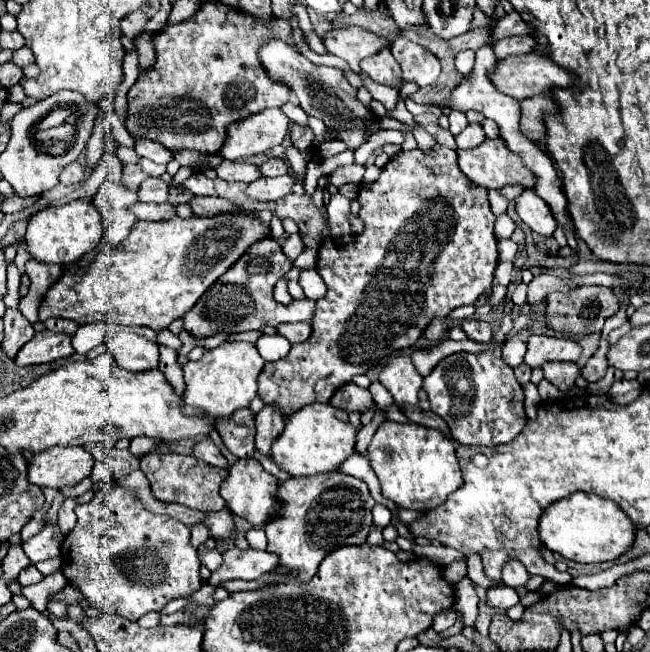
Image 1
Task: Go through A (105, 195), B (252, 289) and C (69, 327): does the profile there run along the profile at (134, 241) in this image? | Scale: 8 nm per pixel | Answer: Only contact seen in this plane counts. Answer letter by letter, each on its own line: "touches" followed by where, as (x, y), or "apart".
A: touches (126, 235)
B: touches (224, 273)
C: touches (67, 318)

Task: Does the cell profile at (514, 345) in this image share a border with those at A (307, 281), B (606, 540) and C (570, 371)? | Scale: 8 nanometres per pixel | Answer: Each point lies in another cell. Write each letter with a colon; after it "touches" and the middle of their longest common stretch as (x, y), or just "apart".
A: apart
B: apart
C: apart

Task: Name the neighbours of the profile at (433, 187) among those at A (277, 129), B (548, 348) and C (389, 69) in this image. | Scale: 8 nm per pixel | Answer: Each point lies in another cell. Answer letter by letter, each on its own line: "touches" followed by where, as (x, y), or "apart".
A: apart
B: apart
C: apart

